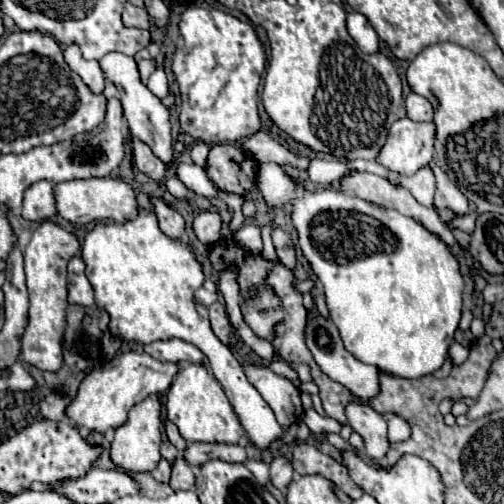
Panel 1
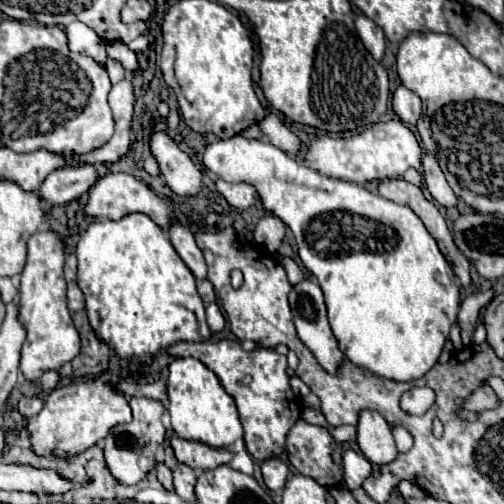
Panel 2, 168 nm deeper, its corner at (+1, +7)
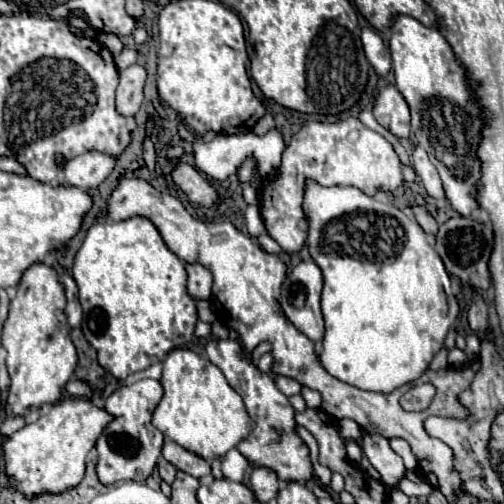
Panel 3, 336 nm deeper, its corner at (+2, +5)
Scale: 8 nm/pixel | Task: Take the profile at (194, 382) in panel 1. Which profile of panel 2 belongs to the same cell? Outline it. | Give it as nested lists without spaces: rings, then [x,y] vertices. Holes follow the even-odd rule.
[[[176,357],[170,363],[168,413],[170,425],[178,437],[206,443],[212,449],[232,447],[234,441],[244,435],[234,399],[226,393],[214,371],[194,357]]]

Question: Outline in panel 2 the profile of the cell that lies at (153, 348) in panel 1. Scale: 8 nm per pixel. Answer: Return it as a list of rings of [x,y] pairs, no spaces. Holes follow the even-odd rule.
[[[198,341],[198,343],[176,343],[168,349],[174,357],[196,357],[208,365],[218,377],[224,389],[236,399],[240,421],[244,427],[244,441],[250,455],[258,461],[278,457],[286,449],[286,435],[290,427],[300,419],[298,397],[290,389],[290,377],[286,375],[286,355],[274,349],[256,347],[254,351],[244,351],[238,341]],[[250,375],[250,383],[242,385],[242,379]],[[290,391],[290,395],[288,395]]]

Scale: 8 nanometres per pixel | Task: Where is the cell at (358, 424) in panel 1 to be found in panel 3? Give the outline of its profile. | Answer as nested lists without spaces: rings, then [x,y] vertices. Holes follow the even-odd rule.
[[[365,433],[361,439],[361,449],[371,461],[371,465],[379,471],[381,481],[391,487],[399,477],[405,475],[403,459],[389,447],[389,441],[383,435]]]

